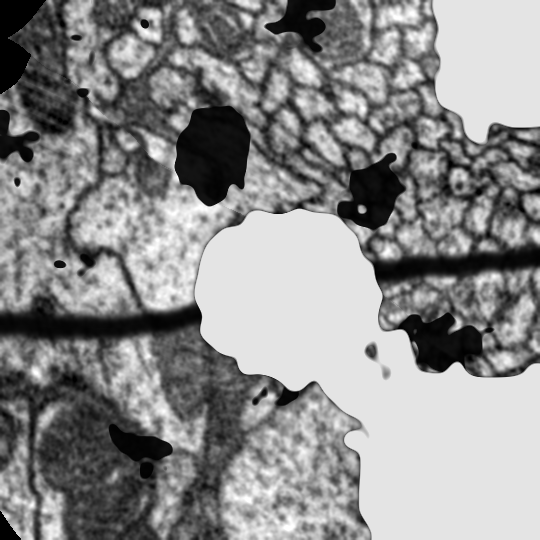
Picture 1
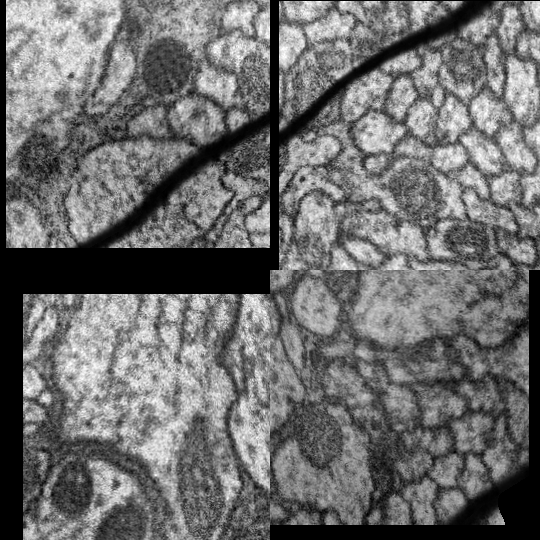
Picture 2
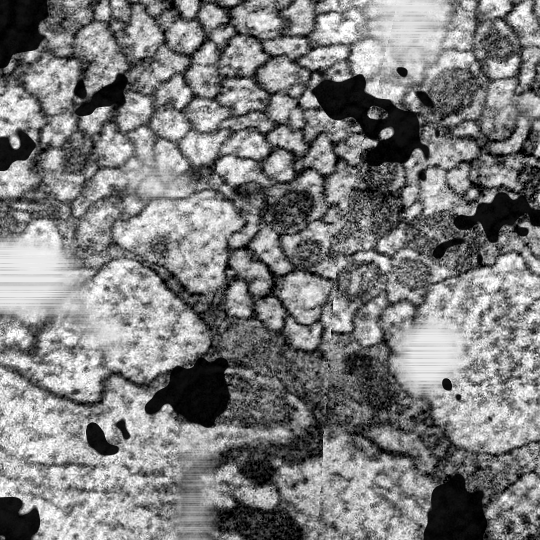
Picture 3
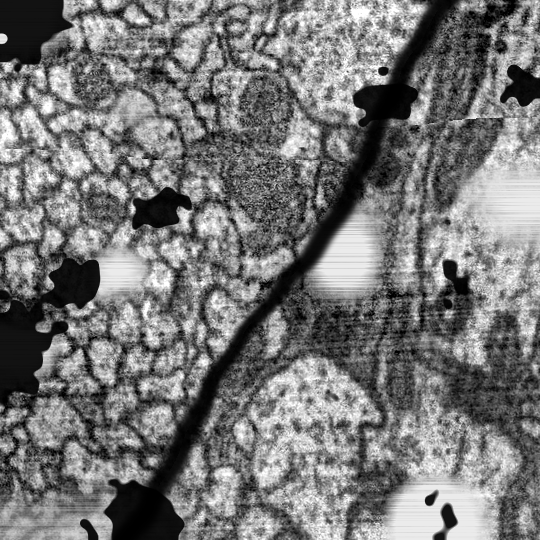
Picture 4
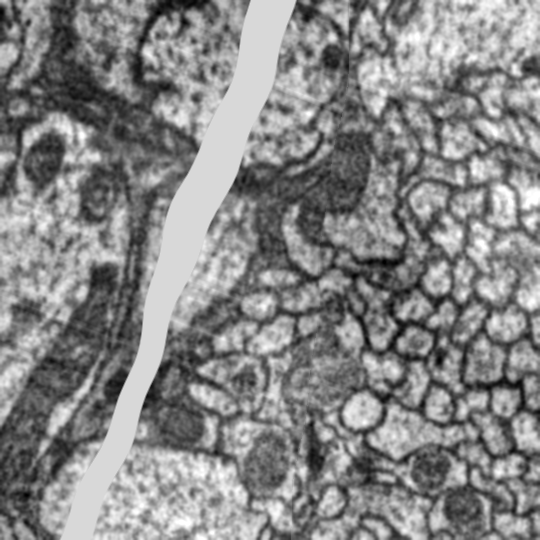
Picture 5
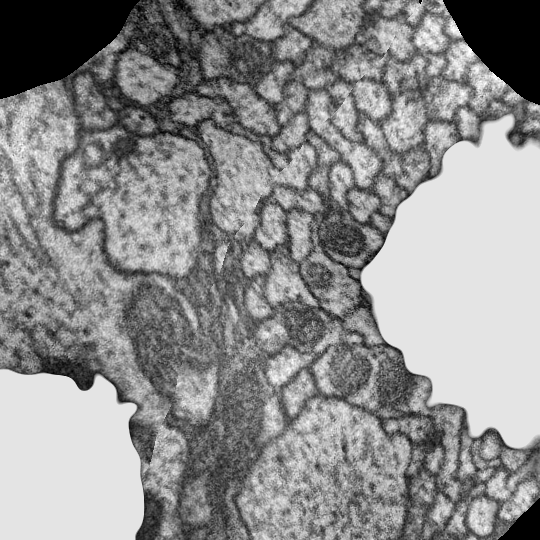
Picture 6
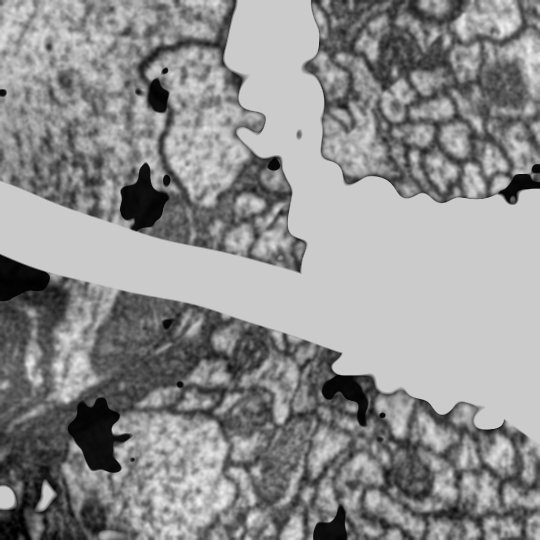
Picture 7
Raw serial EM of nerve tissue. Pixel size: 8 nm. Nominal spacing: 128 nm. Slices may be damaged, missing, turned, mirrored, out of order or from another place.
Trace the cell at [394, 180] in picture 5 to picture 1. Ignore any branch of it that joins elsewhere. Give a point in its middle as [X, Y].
[253, 178]

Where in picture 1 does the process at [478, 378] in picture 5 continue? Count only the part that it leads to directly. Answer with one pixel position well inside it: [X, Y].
[440, 213]

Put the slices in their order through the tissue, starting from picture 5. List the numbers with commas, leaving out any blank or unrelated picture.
5, 4, 2, 3, 6, 7, 1

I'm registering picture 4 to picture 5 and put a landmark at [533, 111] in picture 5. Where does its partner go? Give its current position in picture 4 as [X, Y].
[69, 446]

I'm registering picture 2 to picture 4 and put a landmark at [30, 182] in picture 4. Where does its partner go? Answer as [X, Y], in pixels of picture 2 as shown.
[531, 102]

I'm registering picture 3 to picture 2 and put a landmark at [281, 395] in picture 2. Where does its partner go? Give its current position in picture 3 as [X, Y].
[131, 284]

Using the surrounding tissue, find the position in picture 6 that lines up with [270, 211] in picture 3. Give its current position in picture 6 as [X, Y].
[331, 223]

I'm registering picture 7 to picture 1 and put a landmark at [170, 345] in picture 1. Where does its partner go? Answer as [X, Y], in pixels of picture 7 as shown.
[120, 332]

